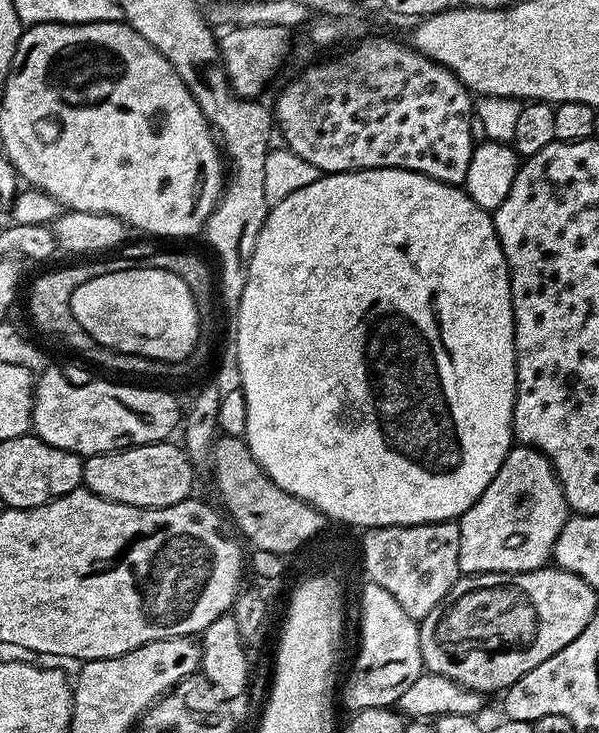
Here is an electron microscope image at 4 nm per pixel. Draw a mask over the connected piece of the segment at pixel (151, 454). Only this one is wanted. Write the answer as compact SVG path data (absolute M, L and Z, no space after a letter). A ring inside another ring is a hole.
M179 443L140 444L119 452L103 452L84 460L83 487L107 500L139 508L165 508L189 499L194 465Z

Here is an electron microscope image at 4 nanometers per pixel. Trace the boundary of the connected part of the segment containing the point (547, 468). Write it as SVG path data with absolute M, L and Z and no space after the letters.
M514 446L478 502L460 517L458 566L461 573L529 572L552 560L554 542L570 509L551 462L531 446Z

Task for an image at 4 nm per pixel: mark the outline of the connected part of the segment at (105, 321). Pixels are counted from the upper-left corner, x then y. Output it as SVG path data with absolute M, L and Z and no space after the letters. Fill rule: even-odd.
M128 269L92 278L74 290L72 308L79 326L99 347L111 348L125 357L144 356L148 360L177 362L185 360L198 342L199 314L190 287L177 274L165 269Z

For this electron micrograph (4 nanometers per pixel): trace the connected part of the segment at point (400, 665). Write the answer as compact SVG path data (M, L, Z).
M371 582L365 583L365 585L365 588L360 592L360 653L356 656L356 665L353 666L352 673L348 676L348 685L344 688L344 704L349 708L349 713L352 714L362 710L370 710L371 708L392 708L402 698L402 693L413 684L414 678L418 678L420 673L425 671L424 663L422 662L419 623L412 620L410 614L406 614L406 610L402 610L402 606L398 606L398 602L394 602L394 598L390 598L390 594L386 594L386 590L382 590L382 586Z

